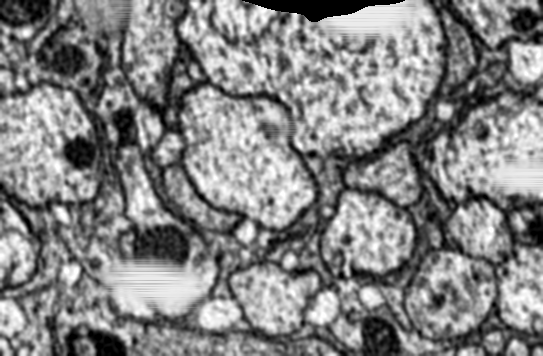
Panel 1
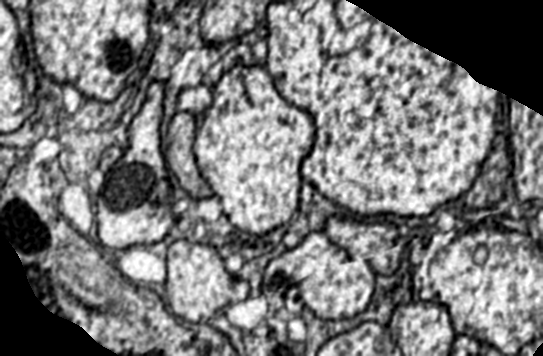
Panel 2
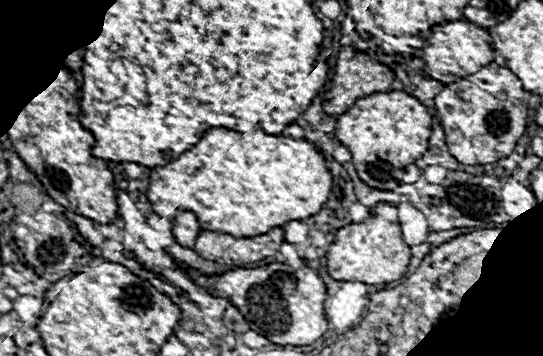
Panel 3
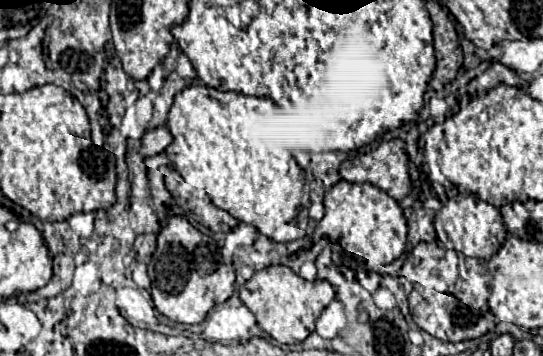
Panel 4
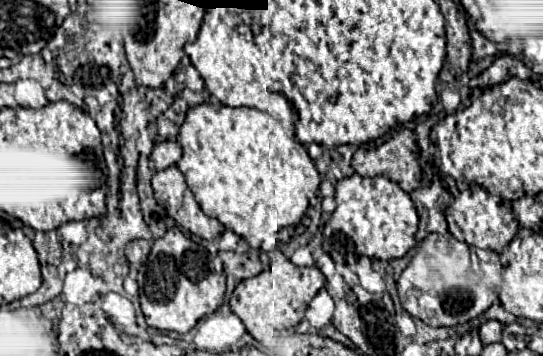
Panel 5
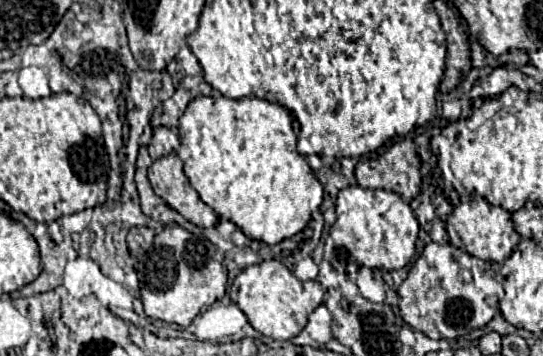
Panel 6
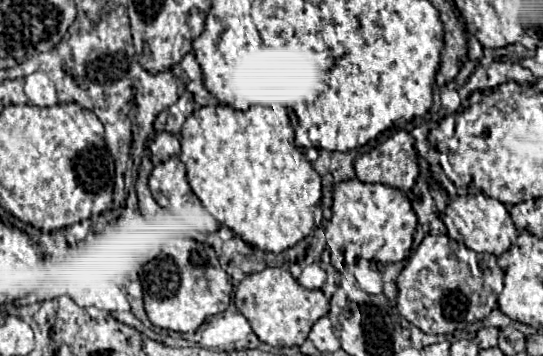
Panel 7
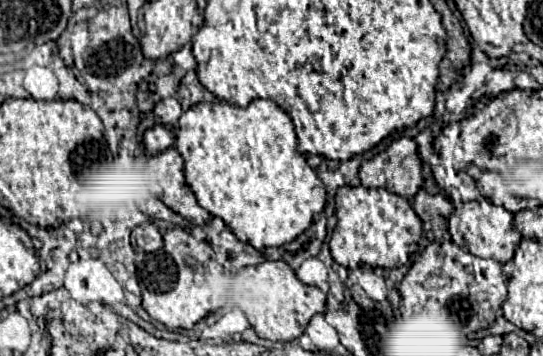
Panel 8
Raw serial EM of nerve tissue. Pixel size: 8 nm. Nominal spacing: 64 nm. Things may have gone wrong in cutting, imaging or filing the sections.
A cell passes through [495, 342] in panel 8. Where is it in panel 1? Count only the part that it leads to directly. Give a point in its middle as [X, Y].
[494, 342]

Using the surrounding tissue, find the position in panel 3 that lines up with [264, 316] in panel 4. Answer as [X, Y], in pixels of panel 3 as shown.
[366, 274]

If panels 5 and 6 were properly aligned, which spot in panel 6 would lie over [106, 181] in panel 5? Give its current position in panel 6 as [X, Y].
[106, 170]

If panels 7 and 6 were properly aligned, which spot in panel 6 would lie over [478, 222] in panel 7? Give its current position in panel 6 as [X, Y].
[481, 229]

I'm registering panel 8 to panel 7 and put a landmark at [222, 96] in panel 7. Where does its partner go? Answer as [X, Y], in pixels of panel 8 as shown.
[219, 89]

